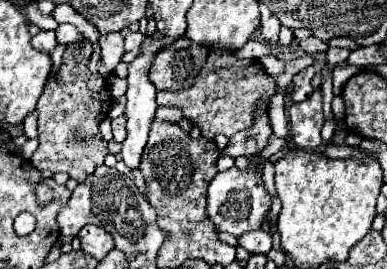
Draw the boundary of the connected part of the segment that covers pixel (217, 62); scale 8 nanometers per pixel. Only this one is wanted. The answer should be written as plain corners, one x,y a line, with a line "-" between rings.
211,51
203,69
199,71
193,87
185,91
157,91
159,105
177,105
193,125
201,127
201,135
213,139
215,135
233,137
237,131
251,127
253,109
261,99
271,99
277,85
271,75
265,73
261,63
253,59
237,59
231,53

